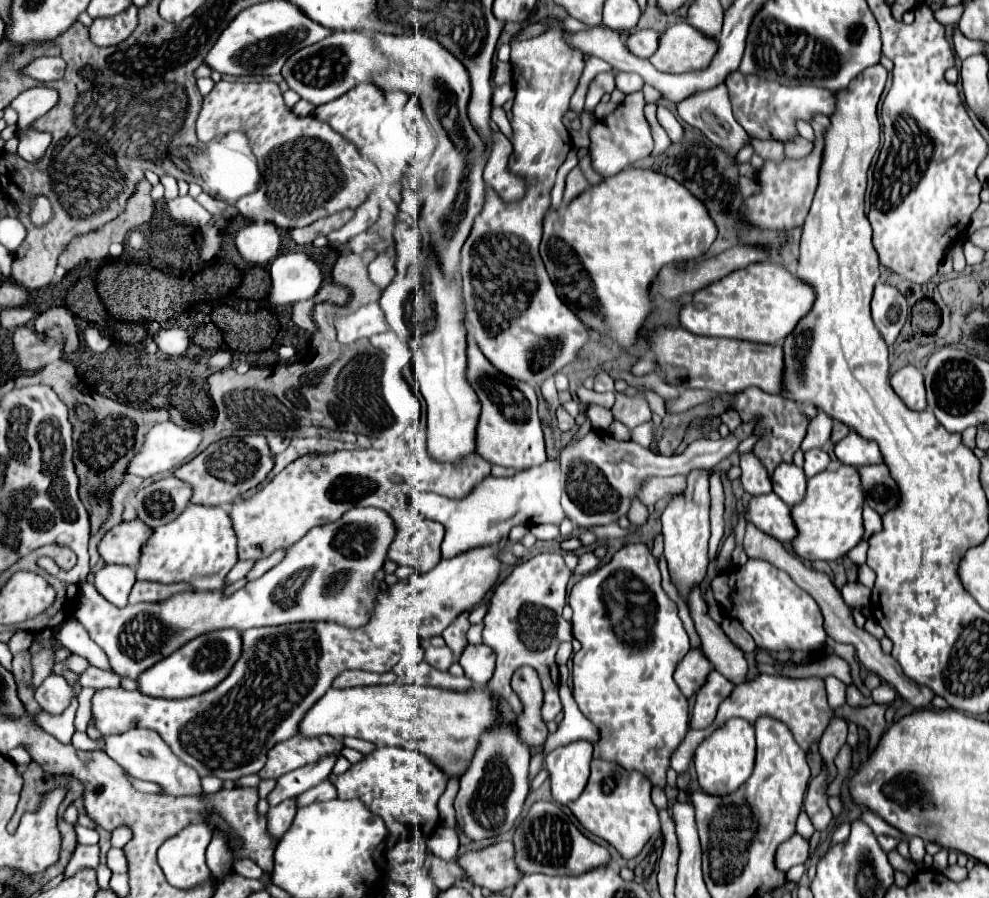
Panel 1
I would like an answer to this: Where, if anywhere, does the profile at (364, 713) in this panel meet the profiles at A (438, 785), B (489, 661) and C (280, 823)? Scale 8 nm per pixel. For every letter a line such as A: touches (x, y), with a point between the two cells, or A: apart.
A: touches (419, 752)
B: touches (480, 686)
C: apart

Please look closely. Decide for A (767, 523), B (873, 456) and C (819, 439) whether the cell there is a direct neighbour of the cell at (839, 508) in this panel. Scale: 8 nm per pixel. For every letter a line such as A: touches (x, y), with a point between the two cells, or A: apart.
A: touches (795, 525)
B: touches (852, 465)
C: apart

